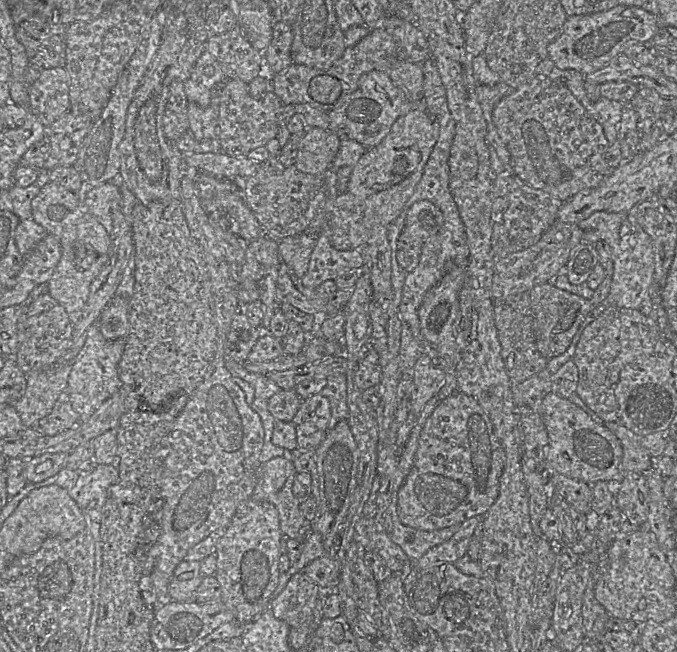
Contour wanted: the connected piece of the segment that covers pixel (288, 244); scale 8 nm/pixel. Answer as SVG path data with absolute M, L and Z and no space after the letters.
M313 231L301 232L279 242L280 259L290 267L298 279L306 275L316 244L317 234Z

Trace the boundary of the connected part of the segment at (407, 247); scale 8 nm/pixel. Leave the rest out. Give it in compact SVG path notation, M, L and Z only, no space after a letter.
M432 201L417 202L411 209L409 216L406 204L405 209L406 221L404 222L404 229L400 235L398 244L398 261L404 271L412 272L418 267L421 261L421 253L424 245L440 229L443 223L443 211L439 205Z

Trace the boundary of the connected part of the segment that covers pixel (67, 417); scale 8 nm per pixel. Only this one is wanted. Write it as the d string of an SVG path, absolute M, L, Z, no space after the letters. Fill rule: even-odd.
M68 380L68 390L67 392L62 395L59 399L59 401L57 402L56 406L54 407L53 411L50 413L50 415L48 417L46 417L45 419L37 422L36 424L34 424L30 428L32 431L44 435L44 436L52 436L52 435L57 435L69 430L72 430L76 427L78 427L82 422L79 416L77 415L77 413L74 411L74 409L72 408L71 404L70 404L70 400L69 400L69 380Z

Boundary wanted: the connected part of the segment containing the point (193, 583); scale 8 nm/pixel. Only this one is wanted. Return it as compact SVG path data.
M183 559L175 567L167 585L167 599L173 602L195 602L201 581L199 562Z

